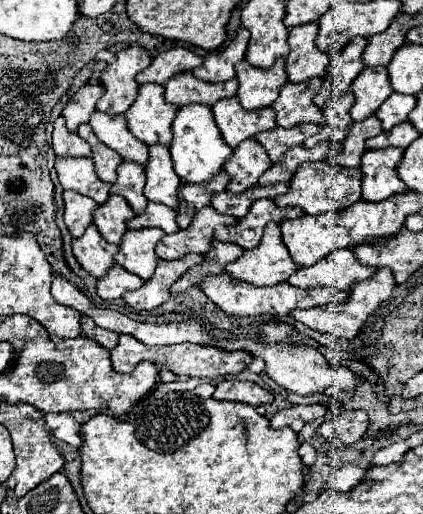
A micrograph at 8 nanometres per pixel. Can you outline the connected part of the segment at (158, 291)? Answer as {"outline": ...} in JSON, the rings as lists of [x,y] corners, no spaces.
{"outline":[[[189,253],[183,259],[177,261],[159,261],[153,277],[149,281],[145,281],[145,285],[141,289],[129,291],[123,295],[125,303],[131,305],[135,311],[153,311],[159,305],[167,303],[169,299],[169,289],[171,285],[193,265],[203,263],[203,255],[197,253]]]}

